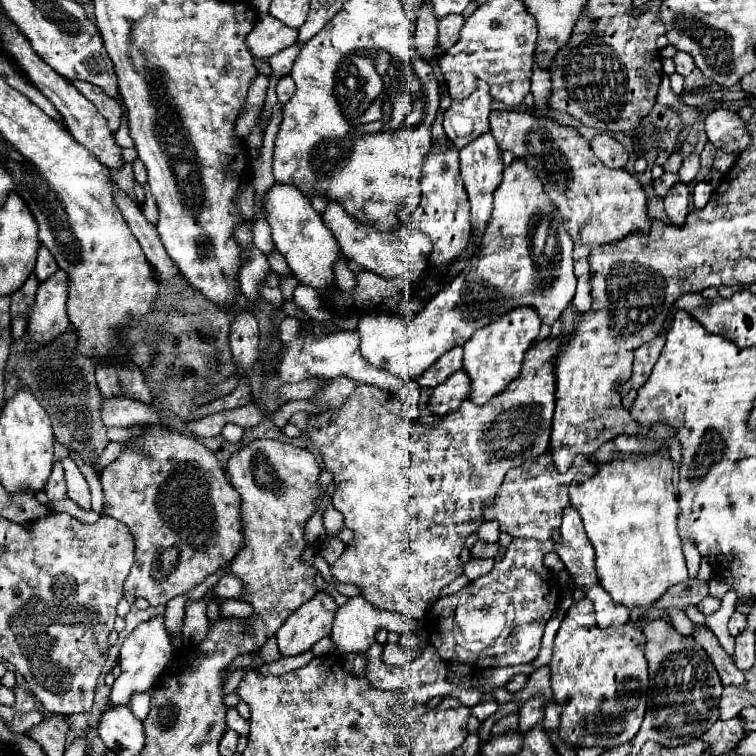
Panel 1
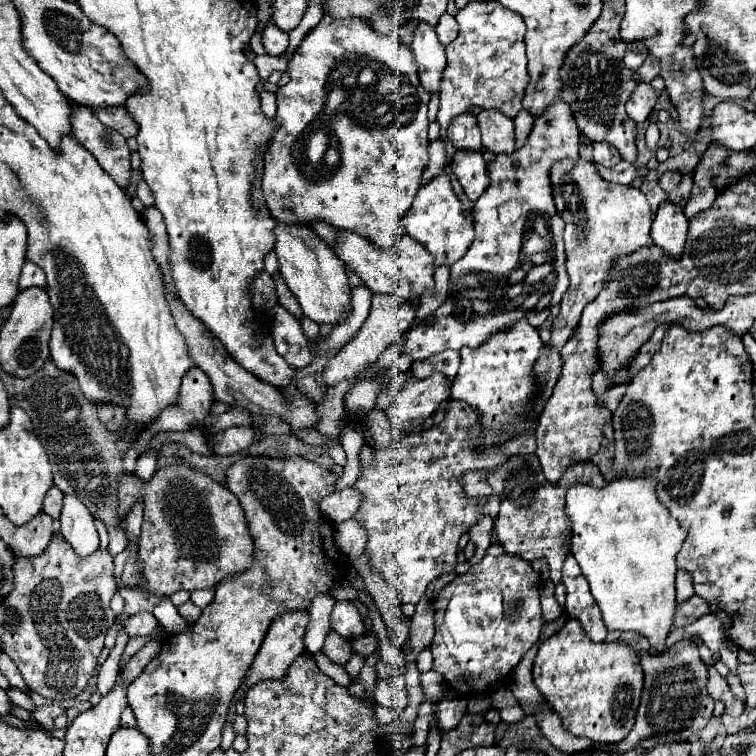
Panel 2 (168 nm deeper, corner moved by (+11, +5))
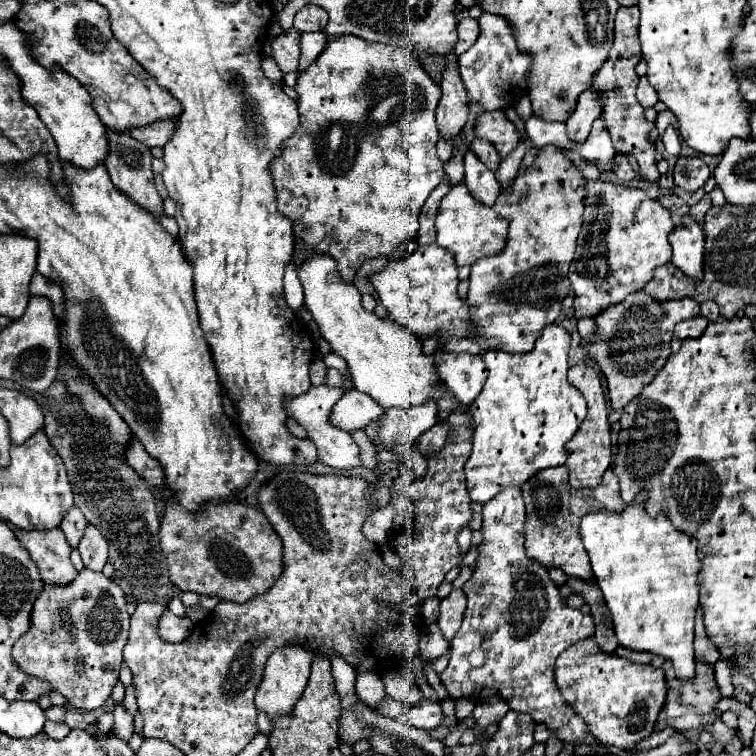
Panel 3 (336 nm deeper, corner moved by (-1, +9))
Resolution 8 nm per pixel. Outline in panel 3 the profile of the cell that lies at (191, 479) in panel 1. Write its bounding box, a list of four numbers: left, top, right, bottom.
[160,495,282,603]

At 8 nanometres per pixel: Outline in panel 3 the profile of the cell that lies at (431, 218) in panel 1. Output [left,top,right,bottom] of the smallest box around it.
[436,185,508,265]

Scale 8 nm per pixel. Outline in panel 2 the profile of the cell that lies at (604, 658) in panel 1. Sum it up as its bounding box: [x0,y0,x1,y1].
[532,619,644,743]

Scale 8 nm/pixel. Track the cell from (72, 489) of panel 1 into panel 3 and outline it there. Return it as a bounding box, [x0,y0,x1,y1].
[78,525,108,571]

